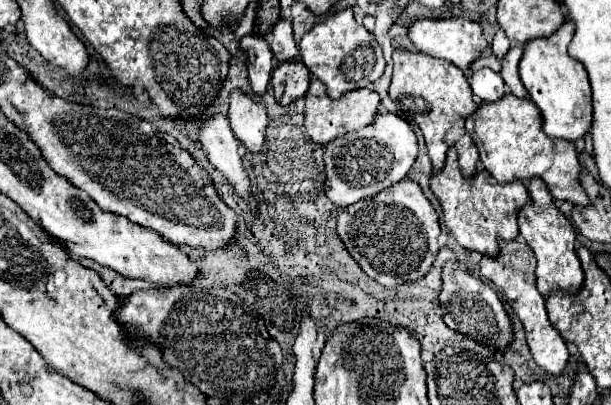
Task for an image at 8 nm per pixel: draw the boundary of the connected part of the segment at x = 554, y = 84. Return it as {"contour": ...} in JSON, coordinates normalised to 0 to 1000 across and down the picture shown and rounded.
{"contour":[[[926,52],[900,91],[867,96],[858,111],[858,131],[848,160],[851,195],[867,230],[867,244],[877,254],[877,264],[887,279],[890,328],[930,348],[943,348],[946,338],[956,338],[966,319],[966,289],[969,289],[962,180],[953,156],[946,156],[930,136],[930,106],[936,86],[939,86],[936,52]]]}

